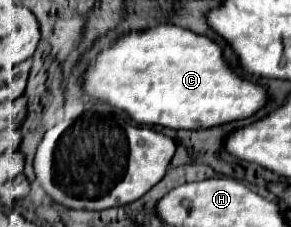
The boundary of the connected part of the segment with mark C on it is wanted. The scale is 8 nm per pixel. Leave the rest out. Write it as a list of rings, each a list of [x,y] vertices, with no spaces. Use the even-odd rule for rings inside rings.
[[[173,24],[121,36],[113,46],[97,56],[95,64],[83,76],[83,88],[89,96],[125,110],[137,124],[165,126],[171,130],[213,128],[251,118],[261,110],[261,86],[241,78],[225,60],[219,44],[207,36],[199,36]]]

